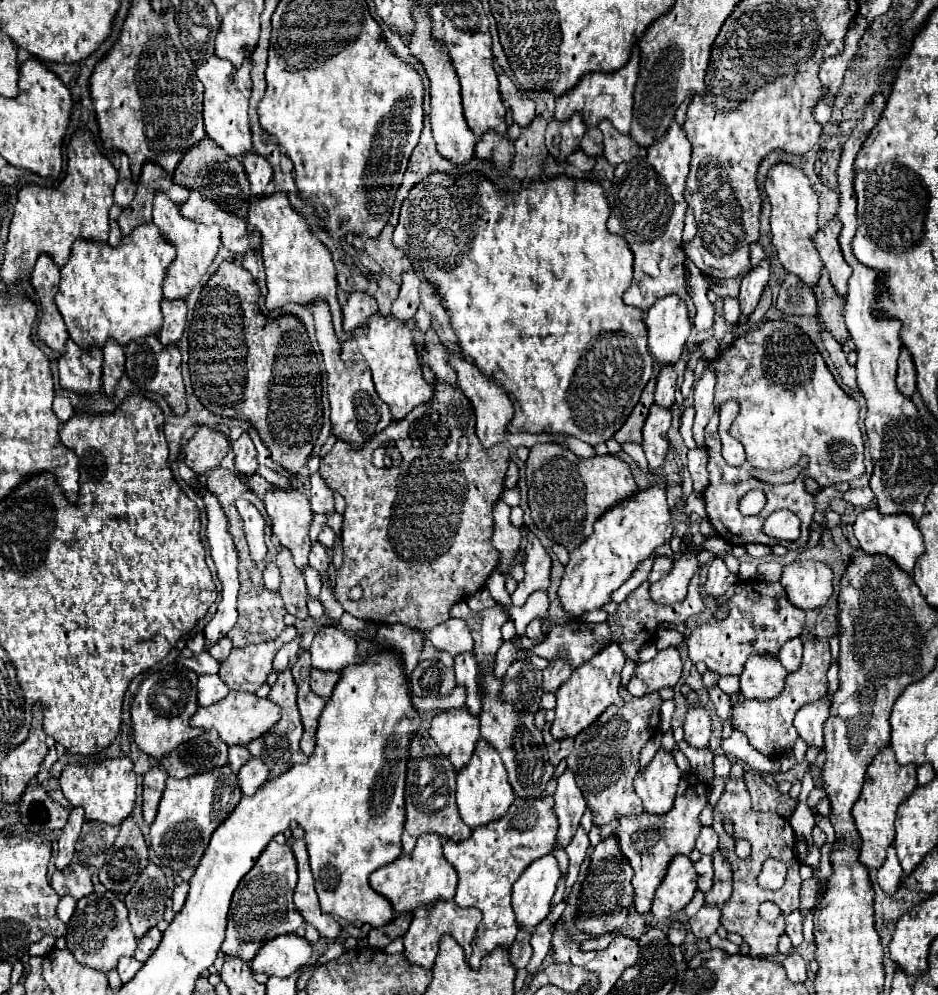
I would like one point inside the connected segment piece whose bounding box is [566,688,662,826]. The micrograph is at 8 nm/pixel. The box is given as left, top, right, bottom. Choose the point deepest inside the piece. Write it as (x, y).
(605, 756)

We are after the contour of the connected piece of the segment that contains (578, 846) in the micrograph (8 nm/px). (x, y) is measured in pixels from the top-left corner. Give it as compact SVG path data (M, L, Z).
M578 826L576 832L574 832L574 836L572 836L572 840L570 840L570 844L566 846L566 854L570 858L570 868L568 868L568 882L566 882L566 894L564 894L564 898L568 896L570 886L574 884L576 876L578 876L578 868L580 868L580 862L584 860L584 854L586 854L588 844L590 842L588 842L586 830L582 826Z

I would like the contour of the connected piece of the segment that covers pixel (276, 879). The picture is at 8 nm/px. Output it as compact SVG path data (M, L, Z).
M272 840L264 848L260 858L256 860L254 868L240 880L240 884L232 896L226 940L222 944L222 952L240 956L242 960L250 962L264 942L268 942L280 934L296 932L304 924L304 918L294 908L294 902L292 902L294 888L296 888L294 854L288 844L278 844Z

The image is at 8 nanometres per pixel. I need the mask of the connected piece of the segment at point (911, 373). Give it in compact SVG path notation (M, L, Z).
M906 346L900 348L900 358L898 358L898 376L896 376L898 390L904 396L912 396L916 390L916 370L912 362L912 354L908 352Z

